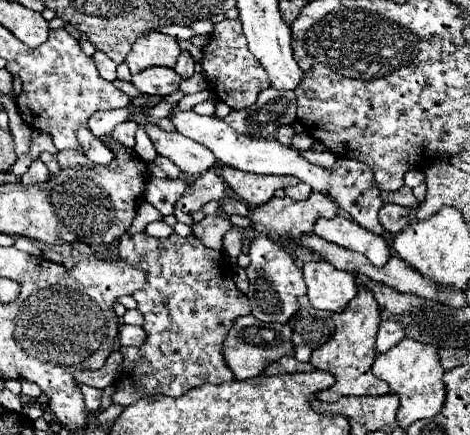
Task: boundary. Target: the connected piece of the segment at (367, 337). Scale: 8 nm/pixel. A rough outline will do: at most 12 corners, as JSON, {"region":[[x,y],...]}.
{"region":[[371,289],[333,315],[333,337],[311,355],[335,375],[317,395],[385,395],[371,373],[381,321]]}

